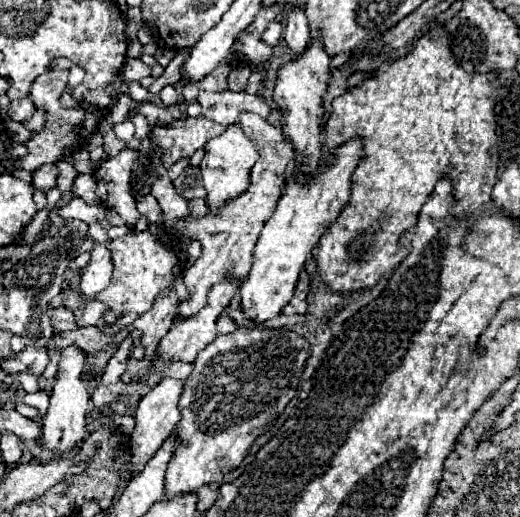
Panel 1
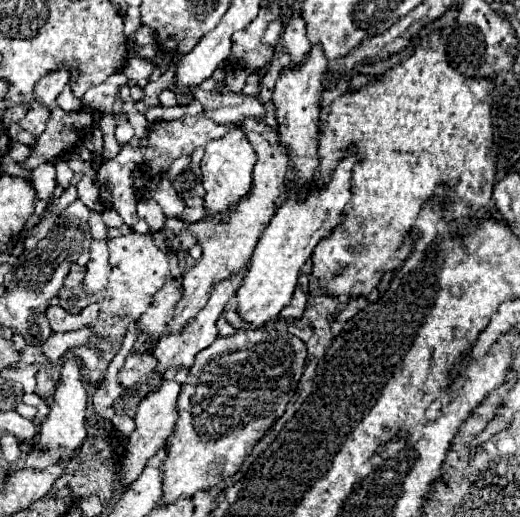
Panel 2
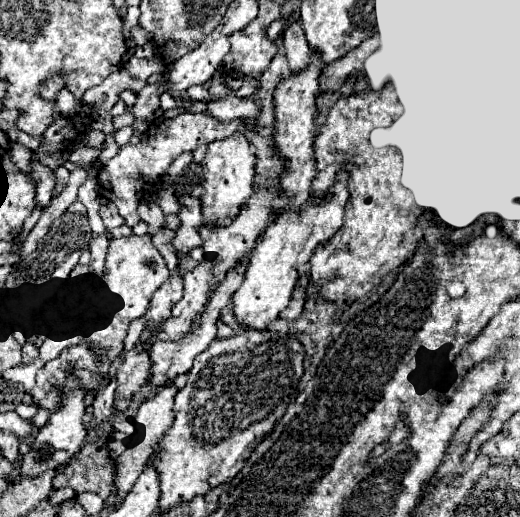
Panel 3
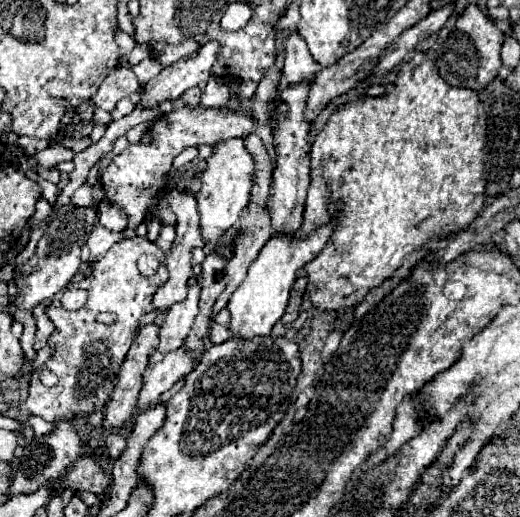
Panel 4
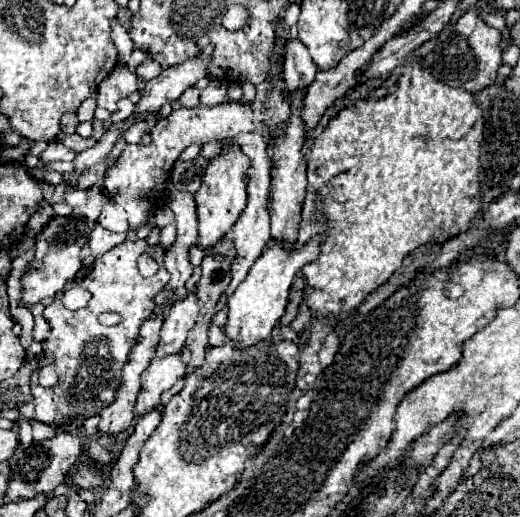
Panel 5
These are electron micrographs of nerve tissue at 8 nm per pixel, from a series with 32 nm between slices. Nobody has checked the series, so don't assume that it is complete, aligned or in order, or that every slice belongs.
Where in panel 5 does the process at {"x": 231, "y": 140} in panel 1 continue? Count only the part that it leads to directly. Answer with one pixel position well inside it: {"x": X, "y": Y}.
{"x": 223, "y": 195}

